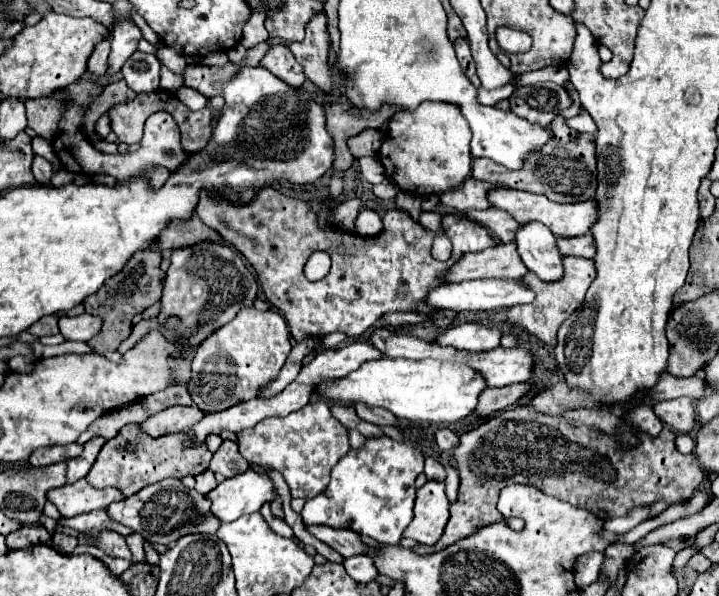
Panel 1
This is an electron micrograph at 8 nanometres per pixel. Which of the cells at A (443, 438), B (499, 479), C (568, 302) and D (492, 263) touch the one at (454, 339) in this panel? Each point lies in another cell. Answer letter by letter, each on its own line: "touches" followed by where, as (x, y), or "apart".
A: apart
B: apart
C: touches (493, 324)
D: apart

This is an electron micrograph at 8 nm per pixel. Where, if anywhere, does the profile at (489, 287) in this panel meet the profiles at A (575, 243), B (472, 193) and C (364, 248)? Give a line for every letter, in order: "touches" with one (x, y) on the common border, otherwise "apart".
A: apart
B: apart
C: touches (439, 308)

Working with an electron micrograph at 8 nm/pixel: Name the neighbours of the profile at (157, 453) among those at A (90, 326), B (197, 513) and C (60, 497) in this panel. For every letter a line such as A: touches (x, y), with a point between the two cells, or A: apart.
A: apart
B: touches (153, 483)
C: touches (105, 487)

